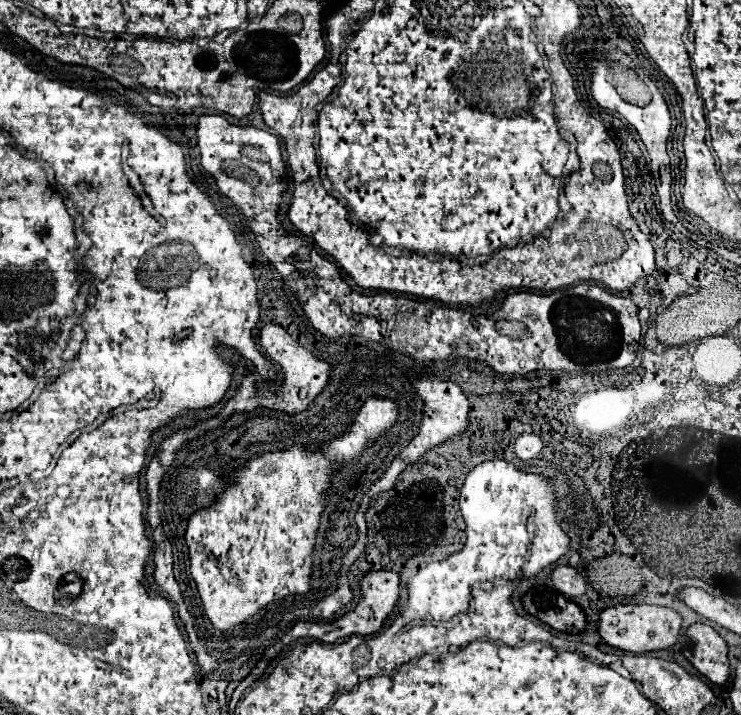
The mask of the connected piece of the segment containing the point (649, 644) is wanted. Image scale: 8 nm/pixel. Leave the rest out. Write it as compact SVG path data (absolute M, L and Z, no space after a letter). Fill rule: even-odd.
M616 605L600 611L598 615L598 633L602 641L614 649L622 649L628 653L650 653L658 649L666 649L676 643L680 633L682 617L668 609L658 605Z

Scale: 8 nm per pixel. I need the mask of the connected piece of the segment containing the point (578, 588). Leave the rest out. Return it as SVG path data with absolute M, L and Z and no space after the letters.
M556 565L550 575L554 589L566 597L578 597L586 591L586 577L570 565Z

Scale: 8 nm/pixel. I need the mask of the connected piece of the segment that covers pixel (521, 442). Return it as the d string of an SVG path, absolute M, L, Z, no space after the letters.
M520 435L516 441L514 441L514 453L518 459L522 461L530 461L530 459L536 459L542 451L542 441L538 435Z

